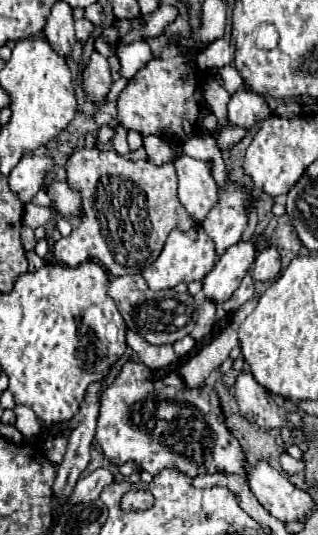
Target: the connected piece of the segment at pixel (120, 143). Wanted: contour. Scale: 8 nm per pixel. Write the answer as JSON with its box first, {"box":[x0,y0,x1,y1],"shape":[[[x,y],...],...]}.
{"box":[112,124,130,156],"shape":[[[118,124],[114,128],[114,138],[112,138],[112,146],[118,154],[122,156],[128,156],[130,148],[128,148],[128,142],[126,142],[126,134],[128,134],[128,128],[122,128],[122,124]]]}

